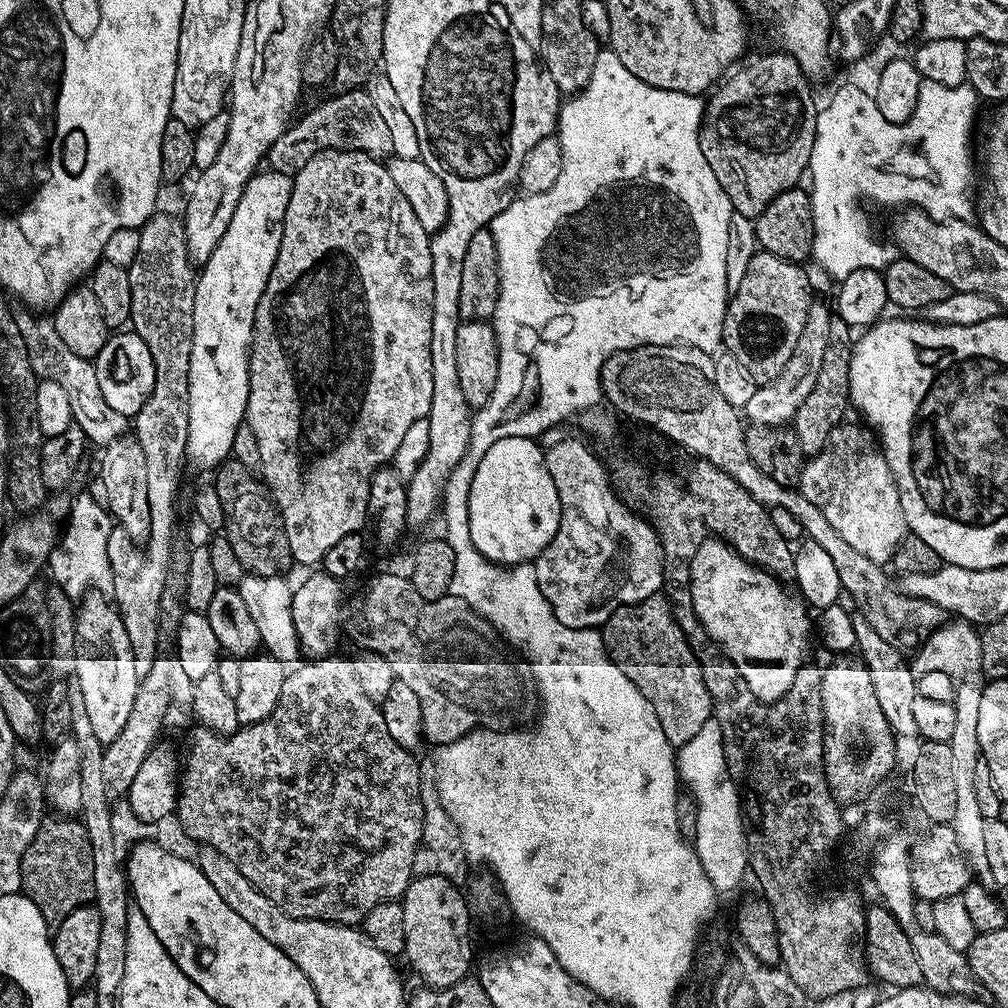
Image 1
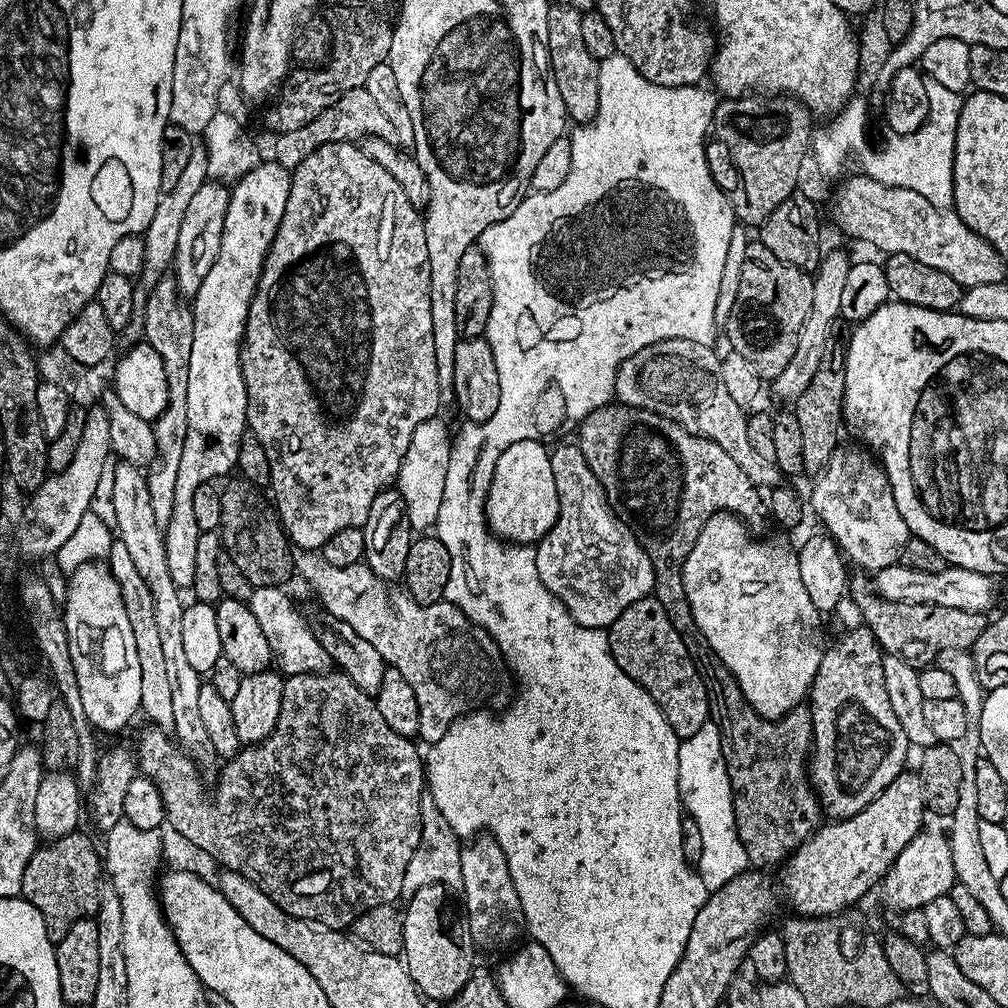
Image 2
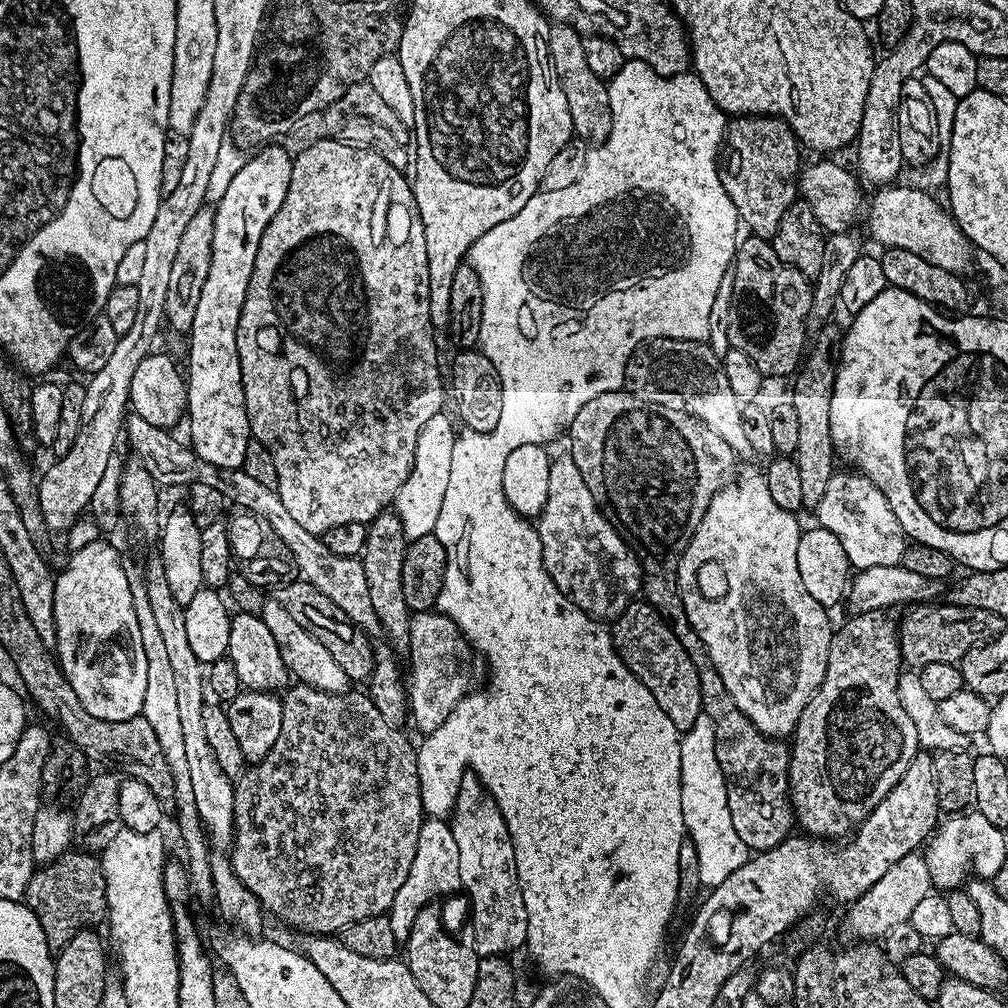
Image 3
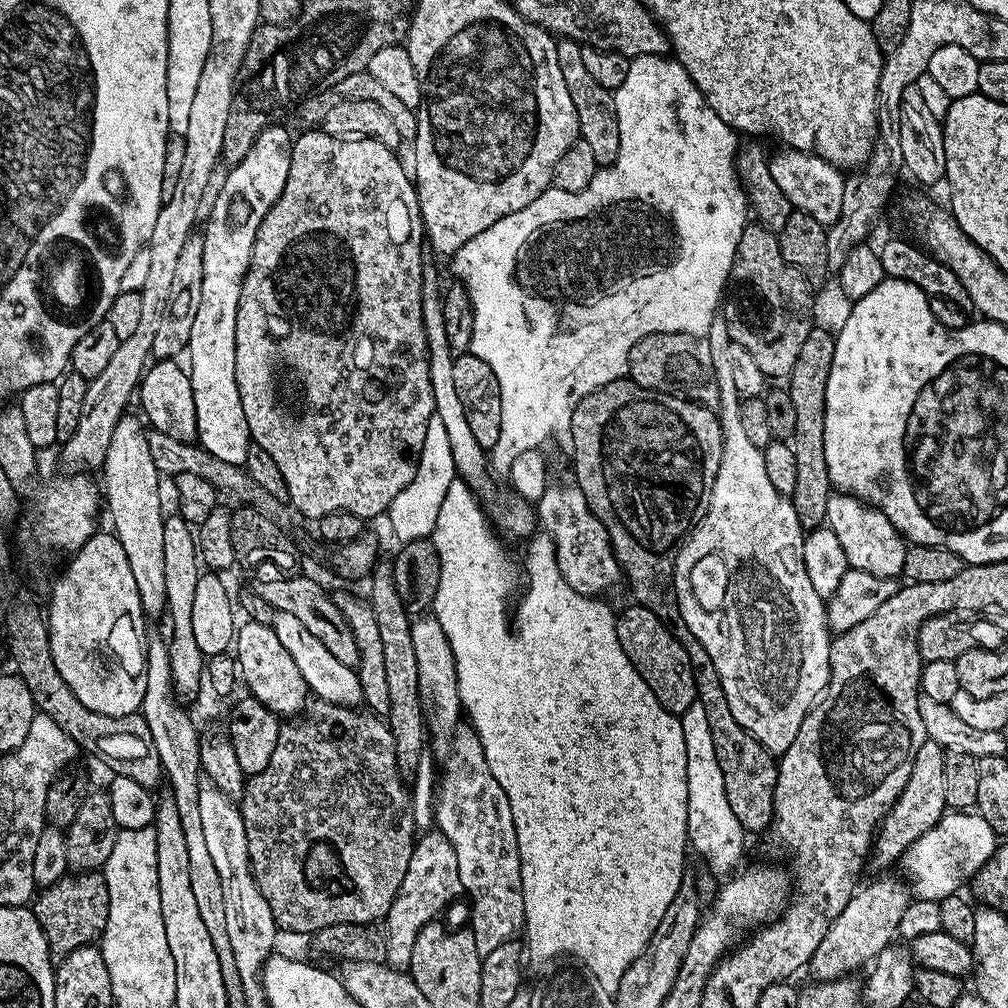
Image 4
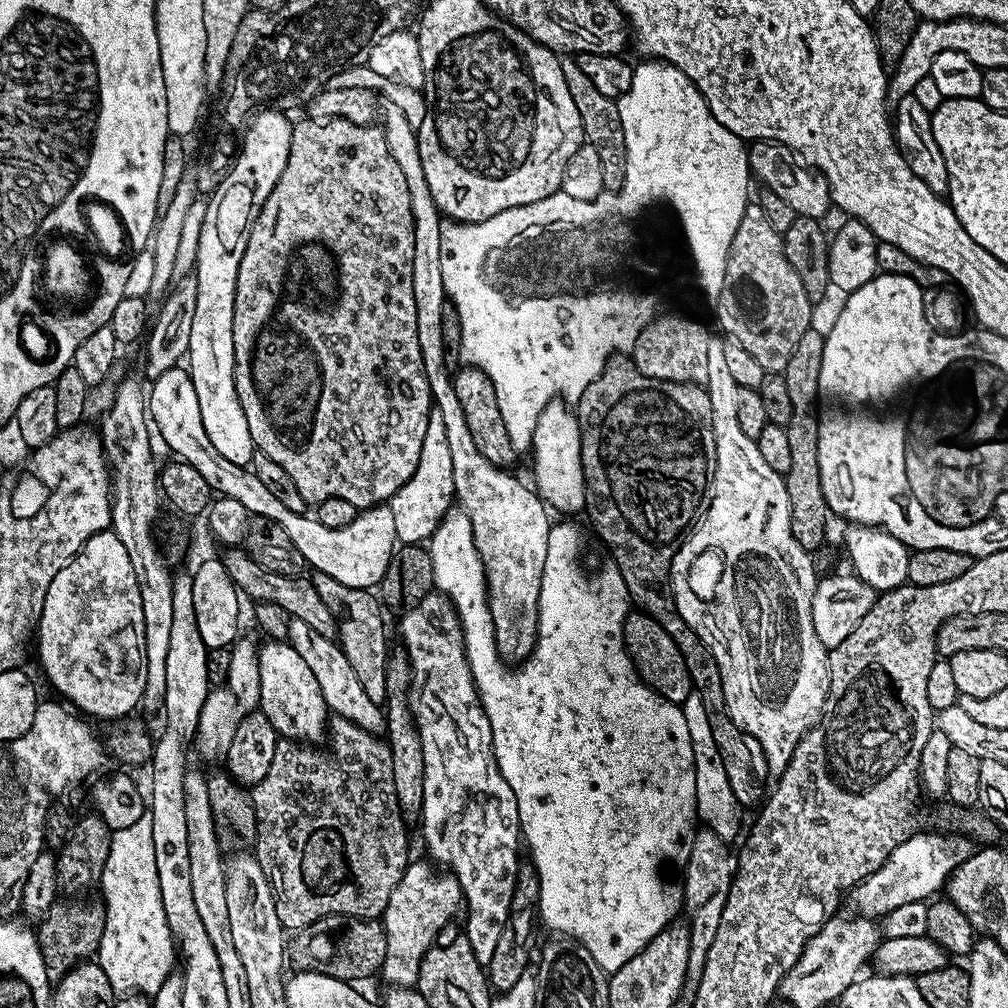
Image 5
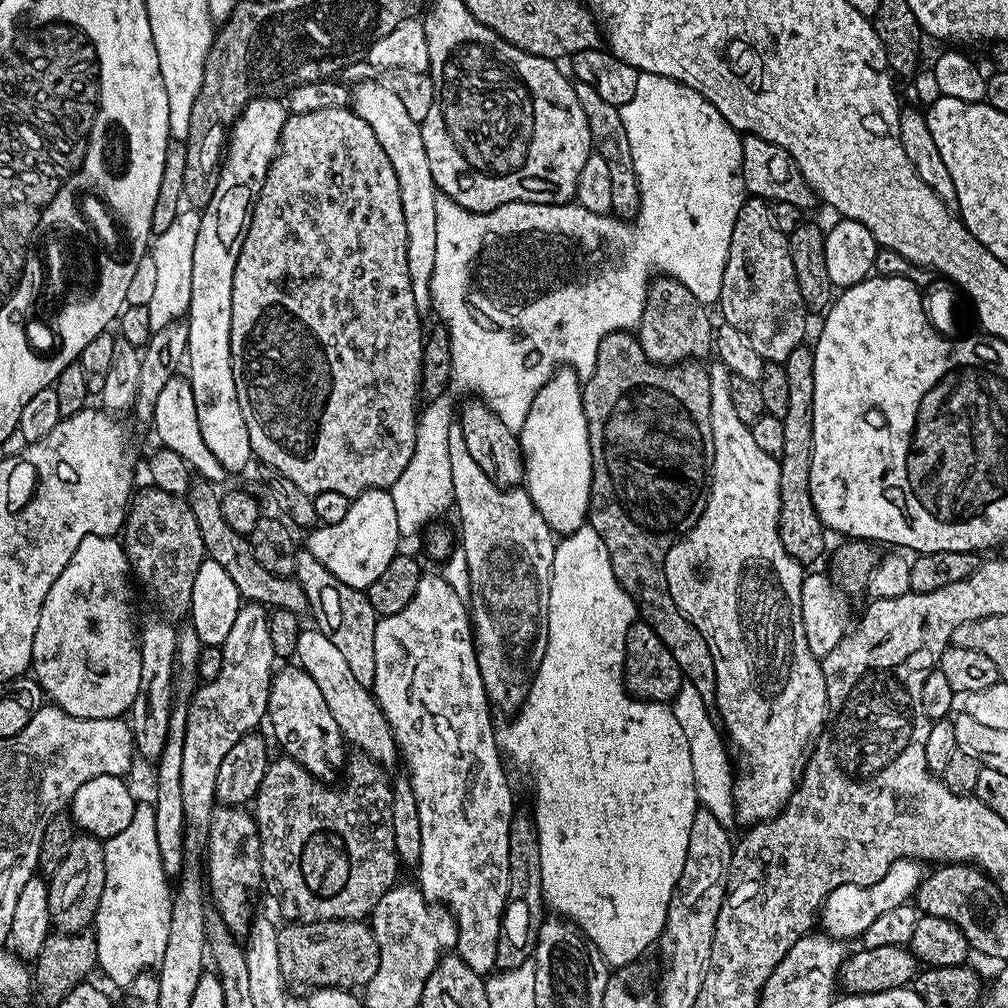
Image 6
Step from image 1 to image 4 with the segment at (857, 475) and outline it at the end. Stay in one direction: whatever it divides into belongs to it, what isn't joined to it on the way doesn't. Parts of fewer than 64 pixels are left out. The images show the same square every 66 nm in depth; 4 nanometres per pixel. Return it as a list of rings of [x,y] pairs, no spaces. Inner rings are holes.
[[[834,494],[828,499],[826,527],[838,536],[851,567],[882,578],[896,578],[904,571],[906,540],[878,508],[851,494]]]

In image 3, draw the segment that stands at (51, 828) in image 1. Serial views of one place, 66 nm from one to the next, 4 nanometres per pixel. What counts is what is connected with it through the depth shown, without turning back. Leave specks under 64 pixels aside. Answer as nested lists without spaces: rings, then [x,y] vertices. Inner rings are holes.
[[[69,850],[53,864],[37,867],[24,887],[23,899],[38,918],[48,947],[53,950],[64,948],[74,934],[103,925],[108,915],[104,871],[99,859],[83,850]]]

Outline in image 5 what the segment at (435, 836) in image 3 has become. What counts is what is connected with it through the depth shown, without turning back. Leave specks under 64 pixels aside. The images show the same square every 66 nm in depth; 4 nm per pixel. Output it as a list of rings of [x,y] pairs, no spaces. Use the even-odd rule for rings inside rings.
[[[411,861],[390,894],[386,910],[380,917],[383,929],[386,930],[386,958],[380,974],[384,976],[387,985],[415,987],[422,958],[433,947],[439,930],[463,903],[463,892],[456,876],[450,872],[441,873],[433,872],[424,862]]]

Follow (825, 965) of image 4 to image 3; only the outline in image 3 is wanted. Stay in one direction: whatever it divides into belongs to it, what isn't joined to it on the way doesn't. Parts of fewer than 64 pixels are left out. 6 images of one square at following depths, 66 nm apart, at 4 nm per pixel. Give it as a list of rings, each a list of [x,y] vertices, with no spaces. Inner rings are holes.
[[[913,854],[902,858],[902,862],[894,862],[894,866],[890,866],[890,870],[886,870],[886,874],[882,874],[882,878],[862,894],[862,898],[853,900],[847,909],[849,934],[860,942],[883,938],[890,929],[898,926],[898,922],[906,922],[910,914],[914,914],[914,906],[929,896],[933,888],[928,861],[923,855]]]

